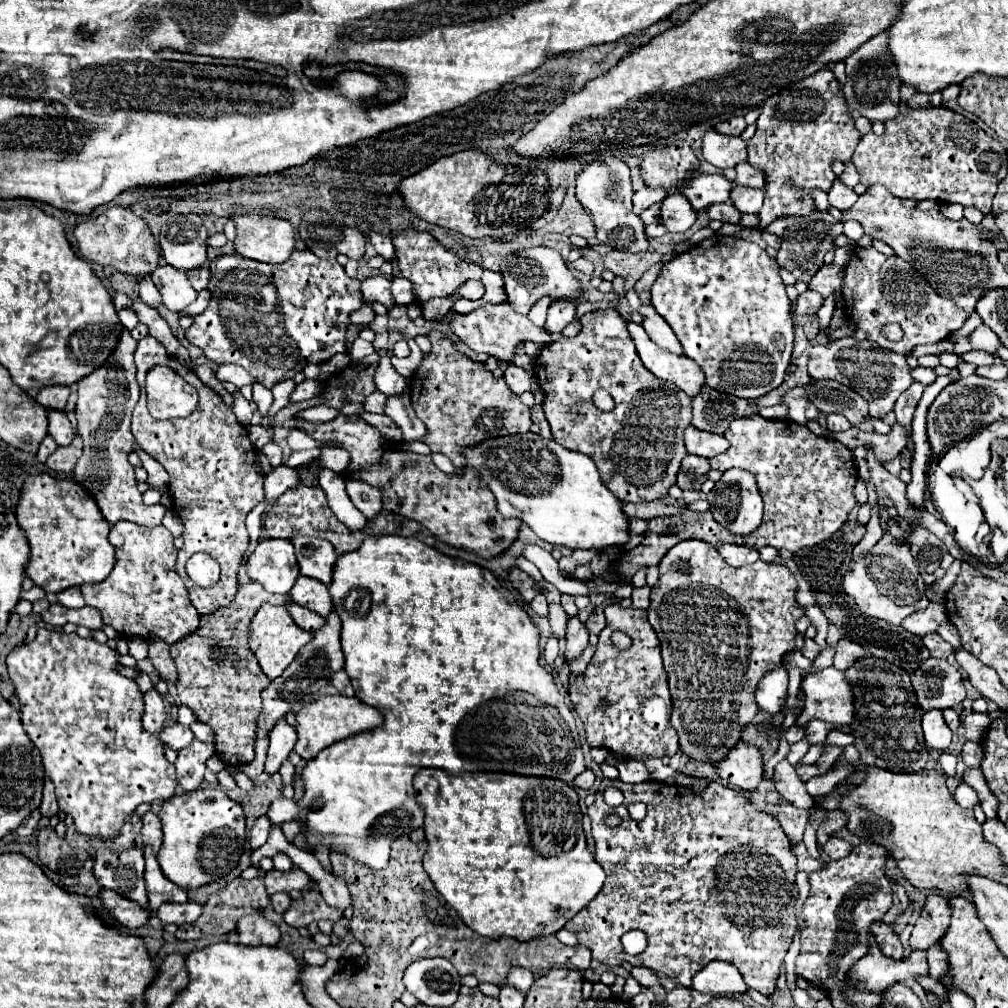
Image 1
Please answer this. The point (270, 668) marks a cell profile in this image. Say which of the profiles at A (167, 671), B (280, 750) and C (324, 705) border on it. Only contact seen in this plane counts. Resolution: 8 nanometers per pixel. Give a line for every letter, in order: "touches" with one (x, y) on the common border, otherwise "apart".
A: apart
B: apart
C: apart

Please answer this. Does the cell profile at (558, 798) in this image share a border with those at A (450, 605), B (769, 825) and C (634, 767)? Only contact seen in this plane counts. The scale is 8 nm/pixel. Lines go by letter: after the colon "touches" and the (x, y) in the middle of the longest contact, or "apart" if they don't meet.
A: touches (473, 772)
B: touches (596, 894)
C: apart

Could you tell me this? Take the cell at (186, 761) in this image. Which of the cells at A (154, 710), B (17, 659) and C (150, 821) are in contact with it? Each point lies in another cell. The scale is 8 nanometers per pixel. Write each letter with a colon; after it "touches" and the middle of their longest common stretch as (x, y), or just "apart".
A: apart
B: touches (176, 776)
C: apart

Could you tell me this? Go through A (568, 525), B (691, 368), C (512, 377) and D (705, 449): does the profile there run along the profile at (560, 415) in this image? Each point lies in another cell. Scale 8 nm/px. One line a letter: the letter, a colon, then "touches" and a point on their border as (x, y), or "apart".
A: touches (595, 466)
B: touches (651, 371)
C: touches (534, 377)
D: touches (683, 438)

